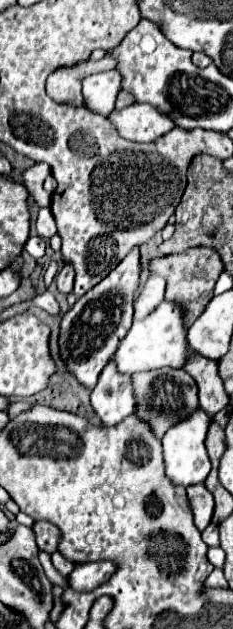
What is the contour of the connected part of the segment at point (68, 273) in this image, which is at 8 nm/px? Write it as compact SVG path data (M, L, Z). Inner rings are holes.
M64 263L64 267L56 275L56 283L58 283L58 289L62 293L70 293L72 291L72 285L74 285L74 267L70 263Z

